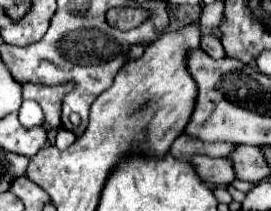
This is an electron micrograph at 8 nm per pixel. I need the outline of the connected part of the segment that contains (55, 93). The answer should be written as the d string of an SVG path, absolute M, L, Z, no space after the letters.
M65 82L65 84L53 86L53 88L25 84L23 86L23 98L35 100L45 110L45 126L59 128L61 126L61 100L71 90L73 90L73 82Z

